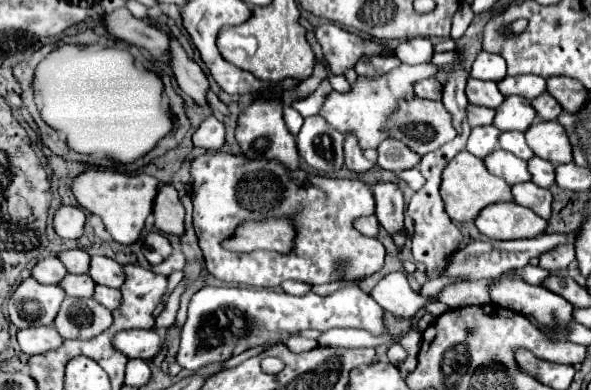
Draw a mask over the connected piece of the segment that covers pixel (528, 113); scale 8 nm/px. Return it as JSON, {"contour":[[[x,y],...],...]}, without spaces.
{"contour":[[[506,97],[506,101],[496,109],[494,125],[500,131],[528,131],[528,127],[536,121],[538,113],[530,105],[528,99],[522,97]]]}

